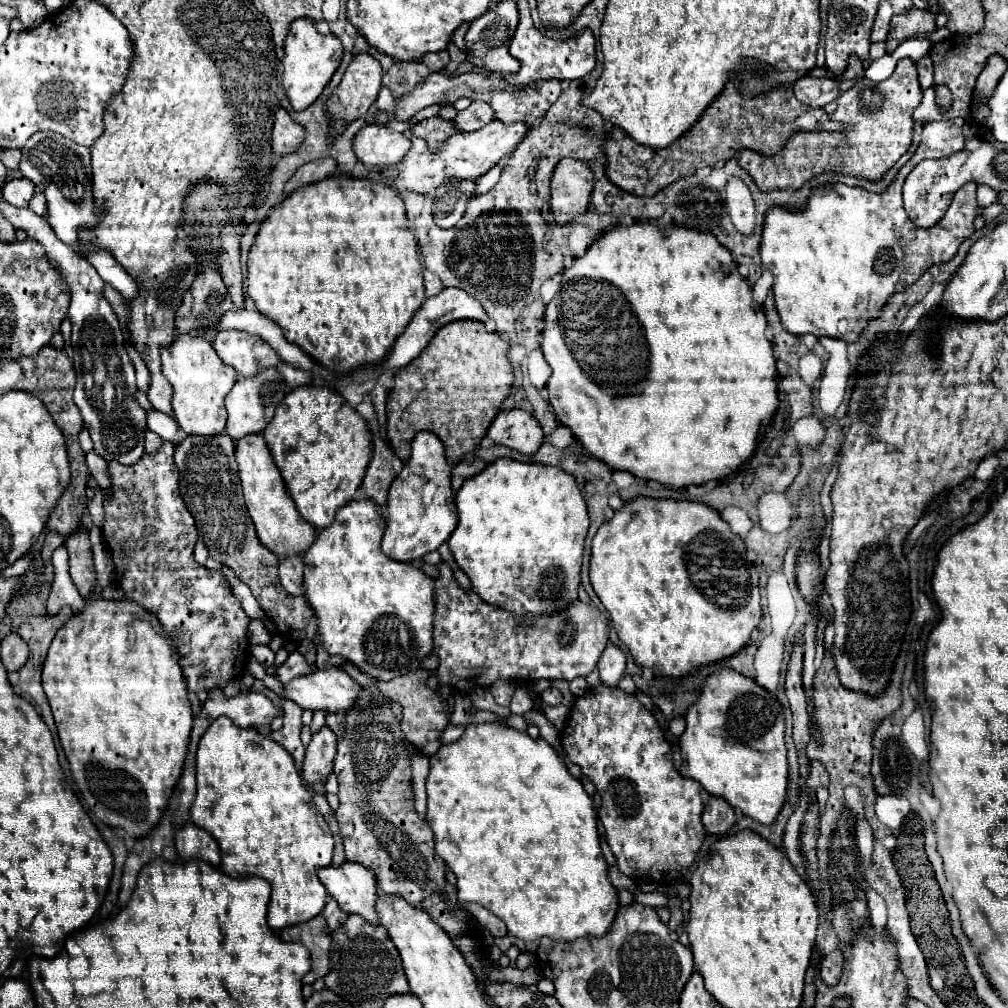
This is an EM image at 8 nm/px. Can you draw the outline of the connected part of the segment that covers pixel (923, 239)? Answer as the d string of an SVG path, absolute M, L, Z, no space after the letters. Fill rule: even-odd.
M953 118L947 122L925 124L921 142L913 154L913 158L897 172L895 180L887 186L885 192L869 192L859 186L847 186L835 182L831 186L811 188L811 194L805 202L805 210L789 212L787 208L771 208L765 214L763 236L759 246L759 256L763 266L773 274L773 296L775 306L781 318L781 324L791 334L815 334L841 338L845 342L855 342L865 328L865 320L879 316L879 308L889 300L893 292L901 292L909 284L913 284L929 266L943 264L951 260L965 238L973 234L975 220L975 188L977 184L969 182L957 190L951 206L947 208L941 222L931 228L917 228L903 208L901 188L907 174L925 158L945 158L961 148L965 148L965 138L961 134L965 120Z

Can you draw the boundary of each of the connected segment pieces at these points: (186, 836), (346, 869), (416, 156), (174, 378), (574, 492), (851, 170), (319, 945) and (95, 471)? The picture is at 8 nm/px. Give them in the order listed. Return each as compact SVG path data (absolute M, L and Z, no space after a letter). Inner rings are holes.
M193 822L185 824L185 828L177 828L175 846L181 860L201 858L213 866L219 866L221 862L221 852L213 836L207 830L195 826Z
M347 862L341 866L317 868L317 876L327 888L327 894L337 900L343 912L359 914L369 924L379 924L373 910L377 900L377 884L371 870L357 862Z
M491 120L481 130L451 136L437 152L429 152L425 140L411 138L411 140L415 140L415 144L409 150L409 154L405 156L405 160L401 160L401 164L395 168L387 168L385 176L389 176L391 180L399 178L399 182L395 182L397 190L411 190L411 192L419 192L419 194L431 192L445 178L451 178L451 176L477 178L477 176L485 174L491 166L495 166L501 158L507 158L513 152L513 148L525 138L527 130L529 128L525 128L525 124L521 124L521 122L505 124L501 120Z
M179 334L169 348L161 350L161 362L163 362L163 376L173 384L171 406L177 424L187 434L201 434L201 436L221 434L227 422L227 410L223 398L237 380L237 372L233 372L233 368L229 368L229 364L225 364L217 356L211 342L195 334Z
M499 458L487 464L483 472L463 482L461 490L455 494L455 506L457 528L449 538L449 548L457 566L469 576L473 590L487 604L505 608L513 612L515 618L521 618L523 614L551 614L577 600L589 516L581 490L571 474L557 466Z
M903 58L897 62L895 72L883 80L883 82L873 82L867 78L861 78L855 82L853 88L847 92L839 94L837 98L837 110L831 114L833 120L839 120L845 124L845 130L841 132L805 132L797 130L795 134L789 136L787 146L781 148L779 154L765 156L753 150L741 150L739 152L739 164L749 172L749 176L755 180L755 184L763 190L777 190L777 188L801 188L805 180L821 174L823 170L829 172L843 172L843 174L853 174L869 180L879 180L897 160L907 152L911 146L911 132L913 132L913 110L921 102L921 88L917 80L917 68L911 58Z
M313 918L303 926L301 932L303 944L311 952L311 970L303 978L303 984L313 984L317 978L329 972L329 948L331 948L331 934L323 922L323 918Z
M89 452L89 454L85 456L85 462L87 462L87 466L89 466L89 472L91 472L93 478L97 480L99 488L101 488L101 490L107 490L107 488L109 488L107 462L105 462L99 454L95 454L95 452Z

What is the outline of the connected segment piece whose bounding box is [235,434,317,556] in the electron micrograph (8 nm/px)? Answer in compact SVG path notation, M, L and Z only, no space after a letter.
M249 434L237 440L235 460L239 464L239 478L243 486L245 504L257 528L259 540L277 556L303 554L309 548L309 542L315 540L317 530L311 524L307 524L303 516L297 512L293 498L289 496L285 482L281 480L281 474L277 472L277 466L273 464L273 456L269 452L269 446L265 444L263 434Z

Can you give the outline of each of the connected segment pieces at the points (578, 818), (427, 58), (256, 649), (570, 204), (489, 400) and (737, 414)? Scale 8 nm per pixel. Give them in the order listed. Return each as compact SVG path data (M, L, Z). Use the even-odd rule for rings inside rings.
M467 724L465 734L457 742L441 746L439 752L433 754L431 758L431 770L427 776L427 824L433 830L437 854L445 860L445 864L457 878L459 902L461 904L475 902L487 908L489 912L493 912L497 918L501 918L507 924L507 930L511 936L525 940L525 942L533 942L541 936L573 942L577 938L601 936L609 930L615 918L619 900L617 900L617 890L607 880L607 862L599 848L599 832L597 832L593 800L583 790L583 784L569 774L567 766L559 760L555 750L543 738L533 740L527 732L519 732L505 724Z
M441 50L441 52L427 52L425 56L421 56L421 64L425 64L427 68L443 68L449 64L449 52Z
M251 646L251 652L253 652L253 656L255 656L255 658L265 666L265 668L273 666L275 654L271 652L271 648L269 648L269 646Z
M563 158L557 162L551 180L551 212L557 224L573 222L573 218L589 208L593 190L593 172L581 160Z
M457 320L441 326L433 336L433 340L429 342L429 346L411 364L397 370L395 374L395 388L389 392L389 398L387 398L387 436L391 440L395 454L407 462L411 440L421 430L429 430L439 436L439 440L445 446L447 460L451 464L457 464L463 456L471 454L479 446L493 418L497 416L501 402L511 392L513 368L509 364L507 350L509 350L509 344L503 342L497 332L487 332L485 324L481 322Z
M647 221L636 222L631 226L619 224L599 236L583 256L573 260L571 268L565 268L561 272L561 290L545 308L541 350L553 370L545 386L549 392L549 404L553 406L557 420L573 432L583 448L613 470L627 470L643 480L655 480L673 488L703 484L707 480L721 480L723 476L733 474L745 460L751 458L757 446L755 438L759 426L771 420L779 404L773 344L767 340L765 328L767 318L761 304L751 298L751 288L747 280L737 272L737 264L733 262L731 252L721 246L713 234L681 228L675 224L659 228Z

